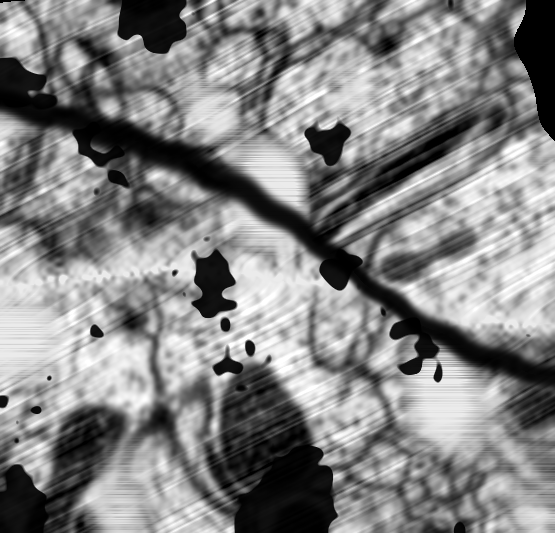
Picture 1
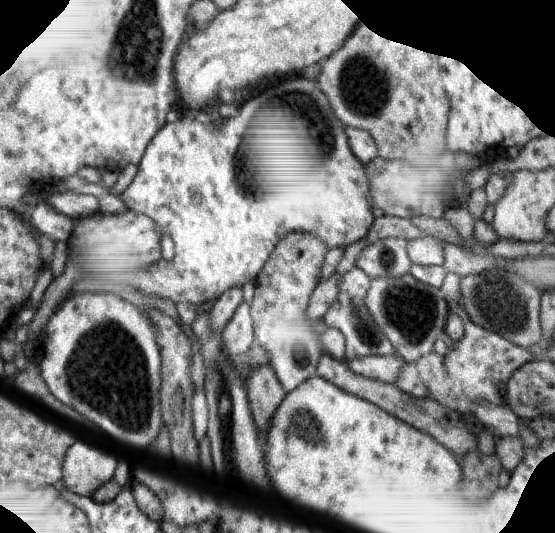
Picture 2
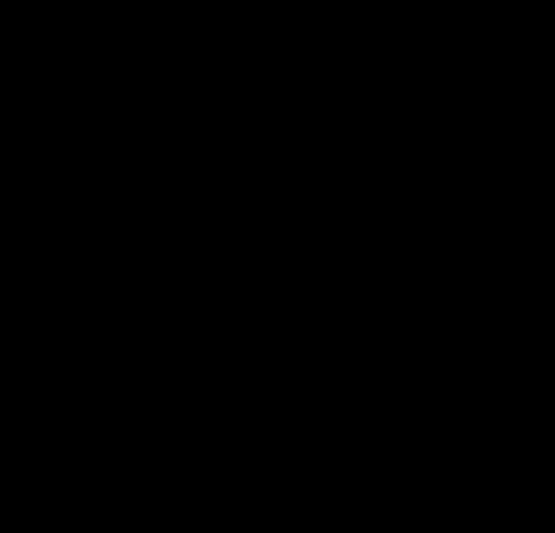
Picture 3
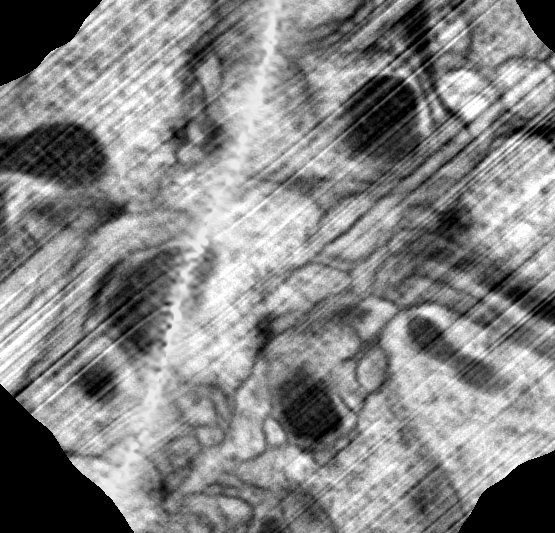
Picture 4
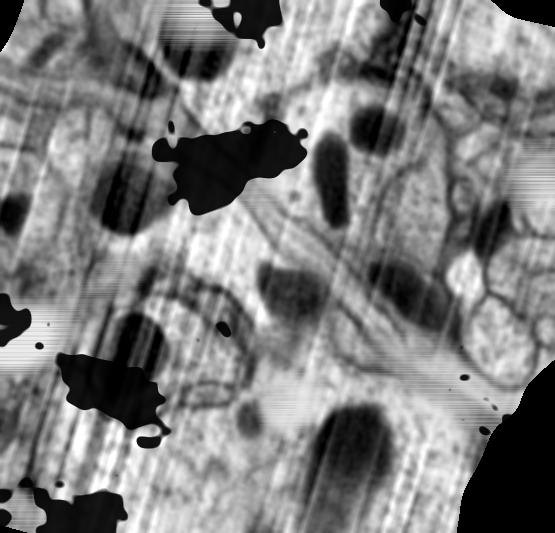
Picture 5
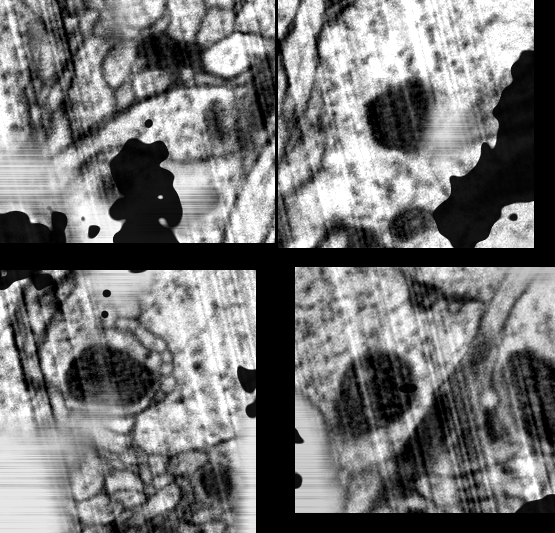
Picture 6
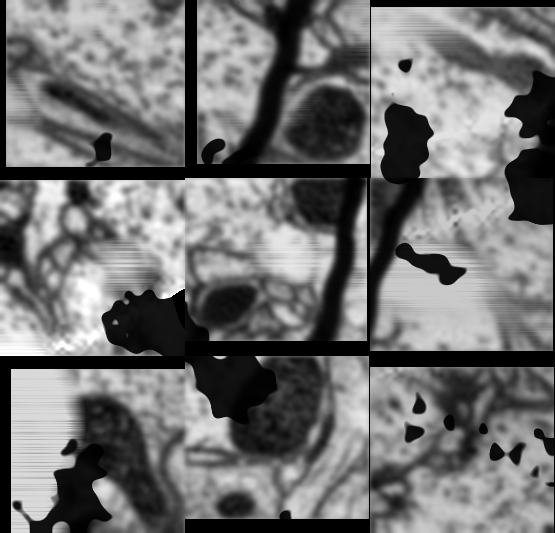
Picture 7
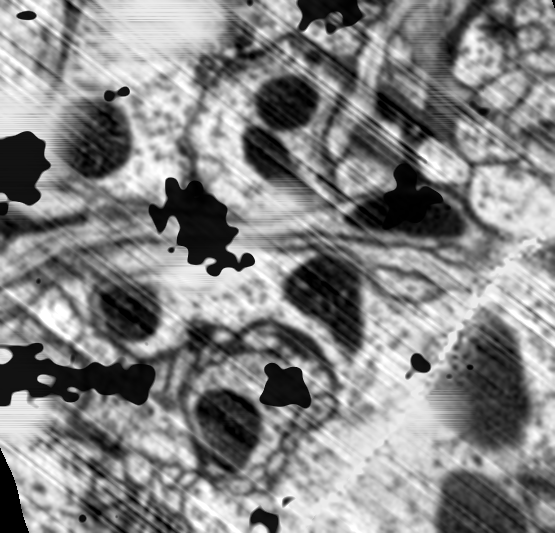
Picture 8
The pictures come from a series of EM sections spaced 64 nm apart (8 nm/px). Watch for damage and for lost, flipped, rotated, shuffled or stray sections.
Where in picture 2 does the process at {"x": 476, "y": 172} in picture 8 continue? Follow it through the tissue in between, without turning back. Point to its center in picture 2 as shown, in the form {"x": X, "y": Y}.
{"x": 86, "y": 471}

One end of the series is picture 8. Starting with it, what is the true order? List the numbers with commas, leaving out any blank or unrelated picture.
8, 5, 6, 7, 4, 1, 2

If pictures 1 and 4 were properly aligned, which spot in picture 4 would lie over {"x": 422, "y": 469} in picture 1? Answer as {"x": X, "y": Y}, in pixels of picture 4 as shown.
{"x": 208, "y": 437}

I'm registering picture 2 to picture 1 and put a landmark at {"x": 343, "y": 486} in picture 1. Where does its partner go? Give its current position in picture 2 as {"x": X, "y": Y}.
{"x": 379, "y": 150}

